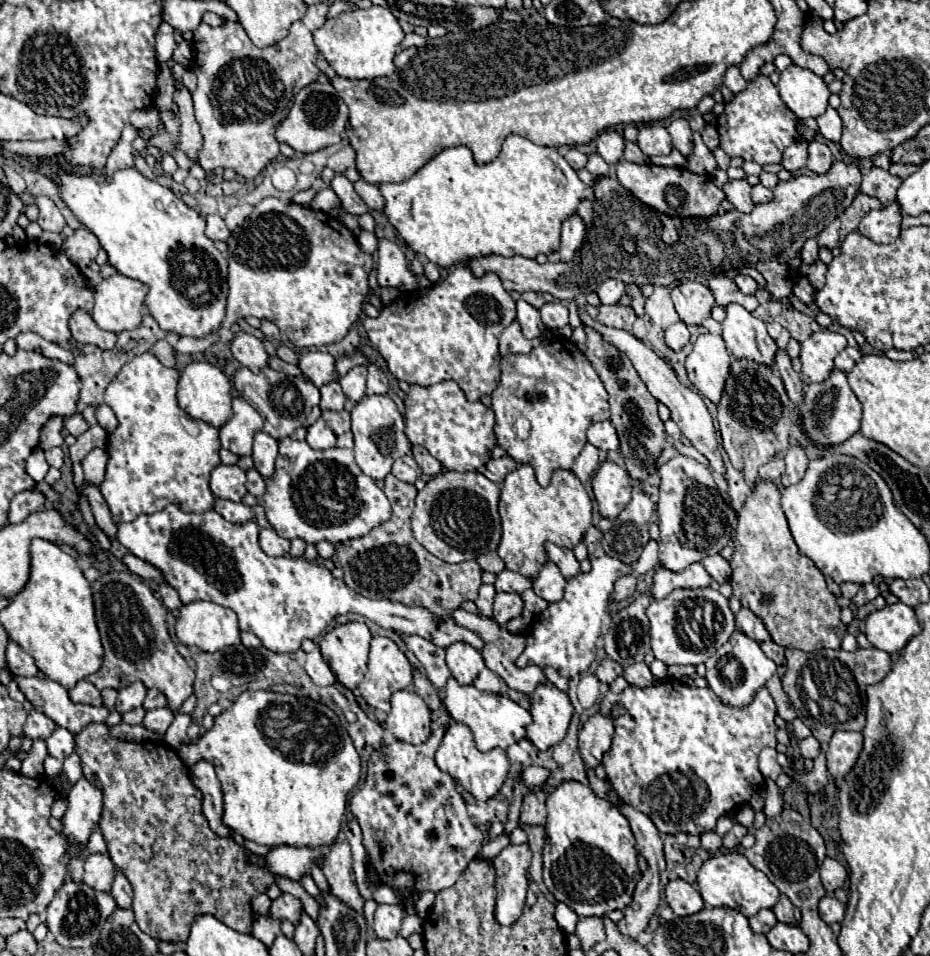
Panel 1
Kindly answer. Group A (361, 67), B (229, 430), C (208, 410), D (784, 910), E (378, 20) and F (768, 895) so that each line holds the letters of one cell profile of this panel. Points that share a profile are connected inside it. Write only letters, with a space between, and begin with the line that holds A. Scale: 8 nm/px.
A E
B
C
D
F

